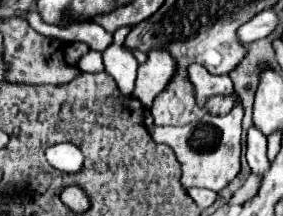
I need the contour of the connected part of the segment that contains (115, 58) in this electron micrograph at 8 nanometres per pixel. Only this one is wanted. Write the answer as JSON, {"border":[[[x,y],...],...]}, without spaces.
{"border":[[[132,26],[118,29],[112,37],[112,45],[104,51],[106,71],[114,77],[114,81],[118,83],[118,87],[124,95],[132,95],[134,83],[136,83],[136,69],[138,69],[136,57],[130,53],[130,49],[126,49],[122,45],[124,37],[129,34],[131,29]]]}

